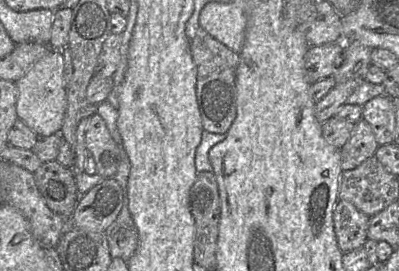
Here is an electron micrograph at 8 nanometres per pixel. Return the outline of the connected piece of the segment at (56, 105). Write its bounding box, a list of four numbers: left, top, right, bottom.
[16,51,67,137]

